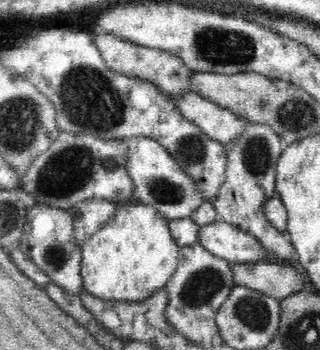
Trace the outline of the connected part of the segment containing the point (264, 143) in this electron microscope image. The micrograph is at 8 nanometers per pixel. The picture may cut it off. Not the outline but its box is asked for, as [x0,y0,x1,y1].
[214,122,294,264]

